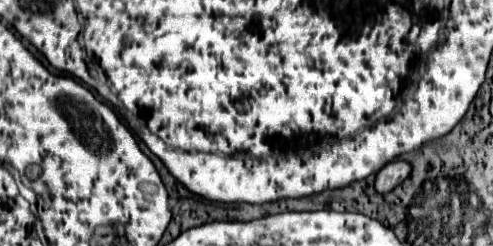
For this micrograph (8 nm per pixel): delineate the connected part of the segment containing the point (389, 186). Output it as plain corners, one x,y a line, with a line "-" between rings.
394,160
394,162
386,164
376,176
376,190
380,194
386,194
386,192
394,190
398,184
402,184
408,178
410,170
412,170
412,166
404,160

